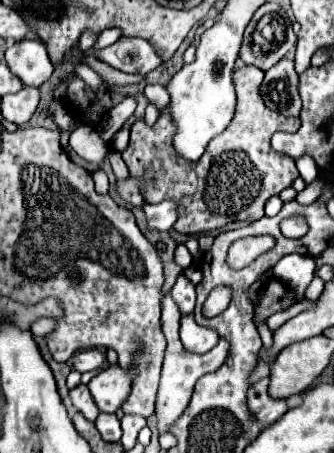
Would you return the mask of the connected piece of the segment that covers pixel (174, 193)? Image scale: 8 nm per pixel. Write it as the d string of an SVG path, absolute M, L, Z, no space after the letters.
M244 66L232 74L238 96L236 114L230 126L220 136L210 140L204 156L198 162L176 156L172 148L176 124L172 124L170 106L160 112L160 118L154 126L148 126L142 118L130 128L130 144L122 152L122 160L132 176L140 176L144 166L152 168L156 180L144 190L146 202L158 204L162 200L176 200L184 206L184 212L180 212L174 224L176 232L192 236L222 228L236 220L260 220L264 216L264 204L268 198L278 196L300 176L292 158L280 156L270 148L270 136L278 130L296 132L300 128L300 118L282 116L266 108L258 92L262 78L264 72L256 66Z

